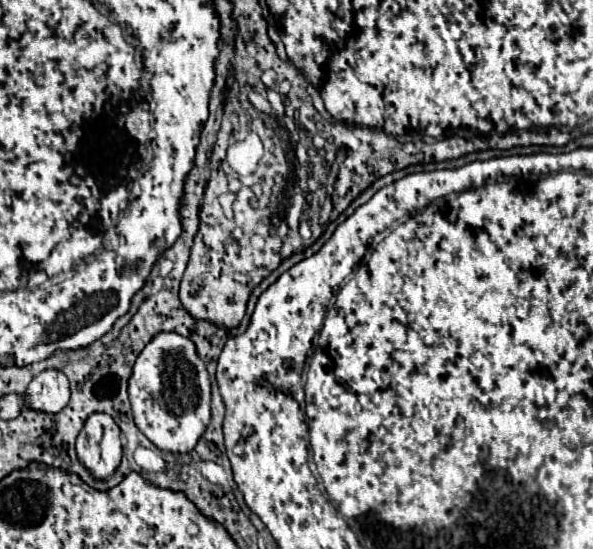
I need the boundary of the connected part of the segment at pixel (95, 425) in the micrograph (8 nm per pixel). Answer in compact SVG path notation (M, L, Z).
M93 414L80 431L75 450L79 460L99 480L112 475L123 458L121 430L107 414Z

